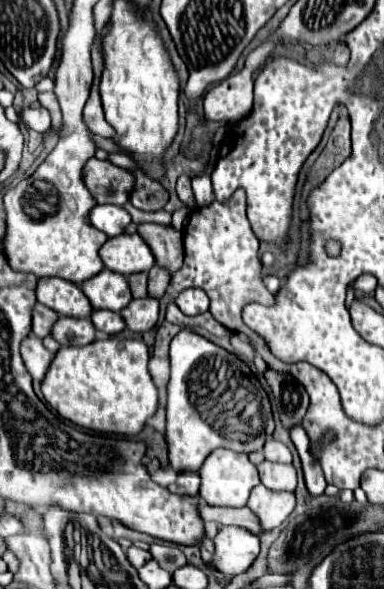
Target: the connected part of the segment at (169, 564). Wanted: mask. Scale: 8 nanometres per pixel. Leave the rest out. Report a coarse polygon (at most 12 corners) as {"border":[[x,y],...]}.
{"border":[[154,543],[152,557],[166,569],[186,565],[184,553],[176,545]]}

